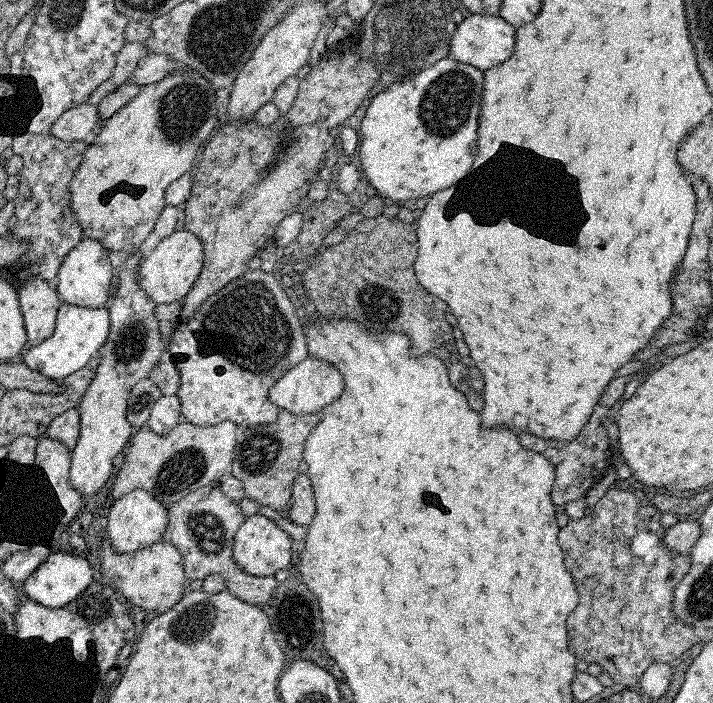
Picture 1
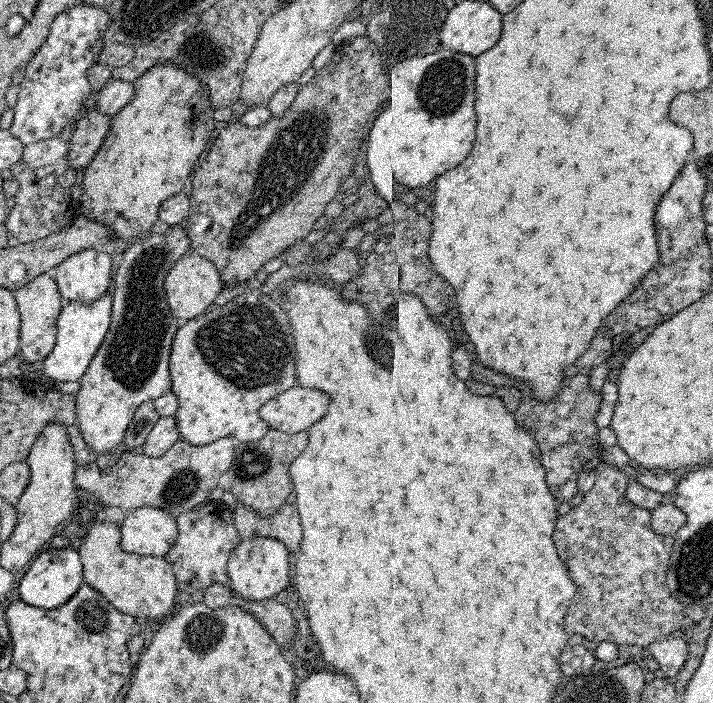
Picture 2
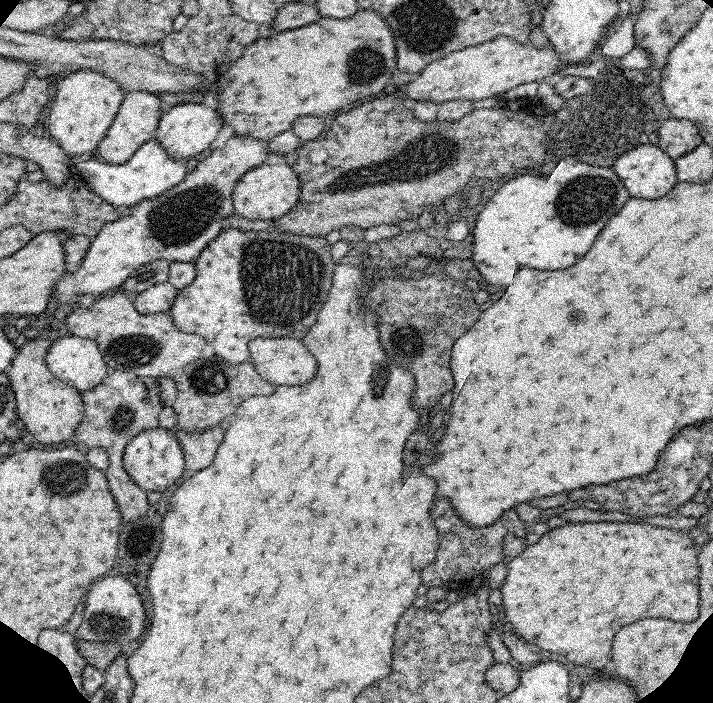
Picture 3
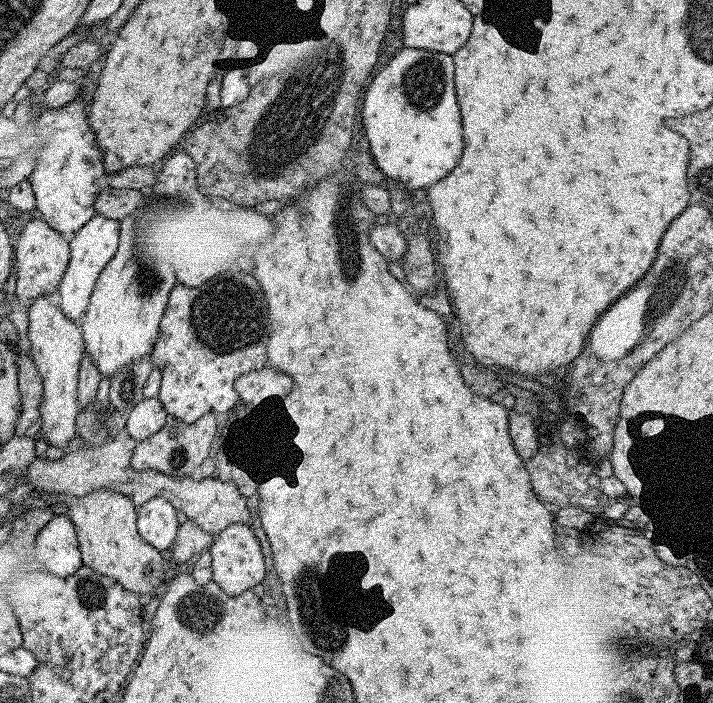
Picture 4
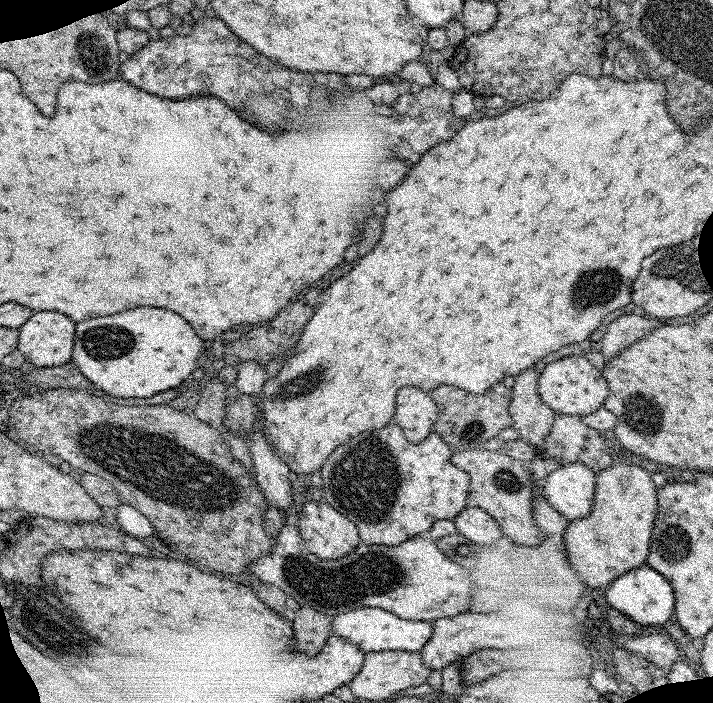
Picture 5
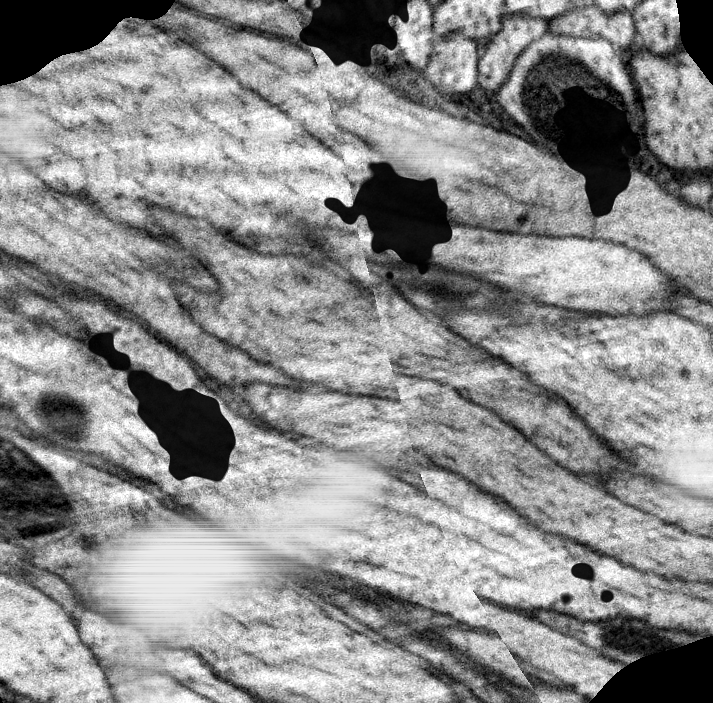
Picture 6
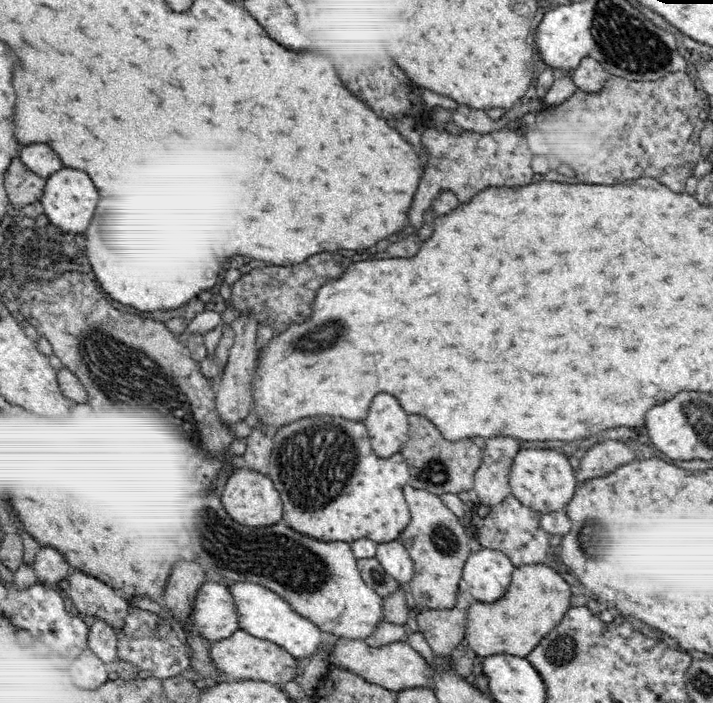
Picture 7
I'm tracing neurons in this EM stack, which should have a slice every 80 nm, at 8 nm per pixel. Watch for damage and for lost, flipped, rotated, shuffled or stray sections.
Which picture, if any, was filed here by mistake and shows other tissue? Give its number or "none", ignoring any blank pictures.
6

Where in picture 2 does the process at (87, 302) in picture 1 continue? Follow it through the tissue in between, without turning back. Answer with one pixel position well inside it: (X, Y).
(84, 278)

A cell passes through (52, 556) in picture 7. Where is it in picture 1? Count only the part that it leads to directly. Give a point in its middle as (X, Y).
(154, 68)

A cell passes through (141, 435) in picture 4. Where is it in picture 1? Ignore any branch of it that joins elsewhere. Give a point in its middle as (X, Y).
(166, 413)

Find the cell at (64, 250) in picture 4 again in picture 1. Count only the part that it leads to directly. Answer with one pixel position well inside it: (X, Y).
(37, 301)

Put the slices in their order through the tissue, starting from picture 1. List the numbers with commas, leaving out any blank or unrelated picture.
1, 3, 2, 7, 5, 4

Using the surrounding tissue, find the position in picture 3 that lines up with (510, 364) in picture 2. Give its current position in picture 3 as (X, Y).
(467, 459)

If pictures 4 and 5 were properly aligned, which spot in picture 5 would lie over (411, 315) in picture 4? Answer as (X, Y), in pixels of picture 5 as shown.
(321, 321)

